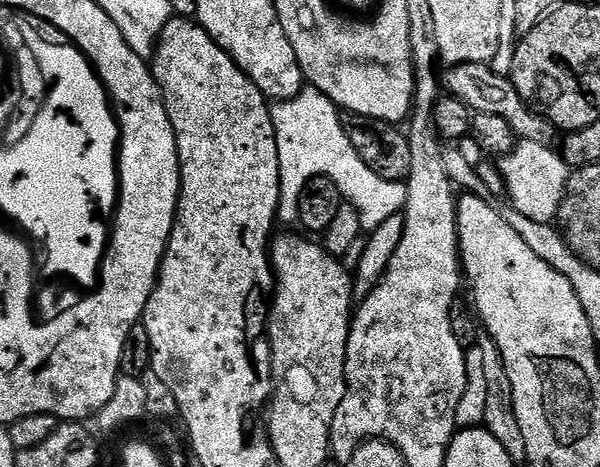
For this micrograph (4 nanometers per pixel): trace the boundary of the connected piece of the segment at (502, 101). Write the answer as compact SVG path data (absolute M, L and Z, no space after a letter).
M456 64L447 67L444 72L444 88L449 95L465 102L470 107L471 113L500 114L500 118L504 118L504 122L512 126L514 135L519 141L527 140L547 145L555 143L554 121L548 119L539 109L531 106L518 93L514 81L509 76L496 74L490 64Z

